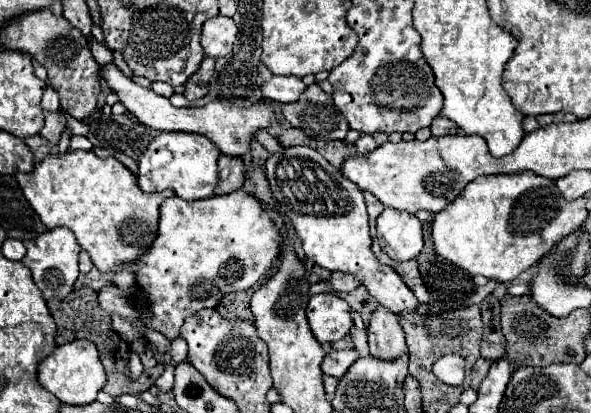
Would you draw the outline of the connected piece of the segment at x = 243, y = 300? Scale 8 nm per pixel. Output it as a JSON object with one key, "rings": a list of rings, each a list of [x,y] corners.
{"rings":[[[245,290],[245,292],[235,292],[235,294],[227,294],[223,296],[223,300],[217,304],[217,312],[227,318],[227,320],[253,320],[251,308],[249,308],[249,300],[253,296],[253,290]]]}

